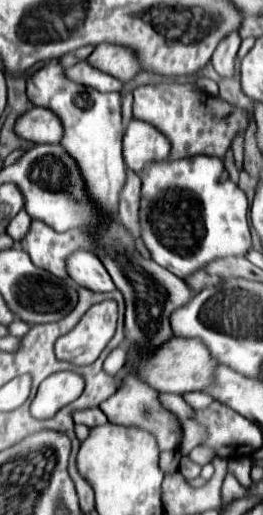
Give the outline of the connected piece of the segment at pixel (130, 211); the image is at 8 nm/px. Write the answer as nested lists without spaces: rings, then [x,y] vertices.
[[[126,168],[126,182],[124,182],[124,188],[122,188],[122,192],[120,192],[118,218],[120,218],[120,222],[124,222],[124,226],[126,226],[128,230],[132,230],[140,252],[142,252],[146,258],[150,258],[148,250],[144,248],[144,244],[142,244],[142,240],[140,240],[138,204],[140,204],[140,176],[138,176],[138,172]]]

